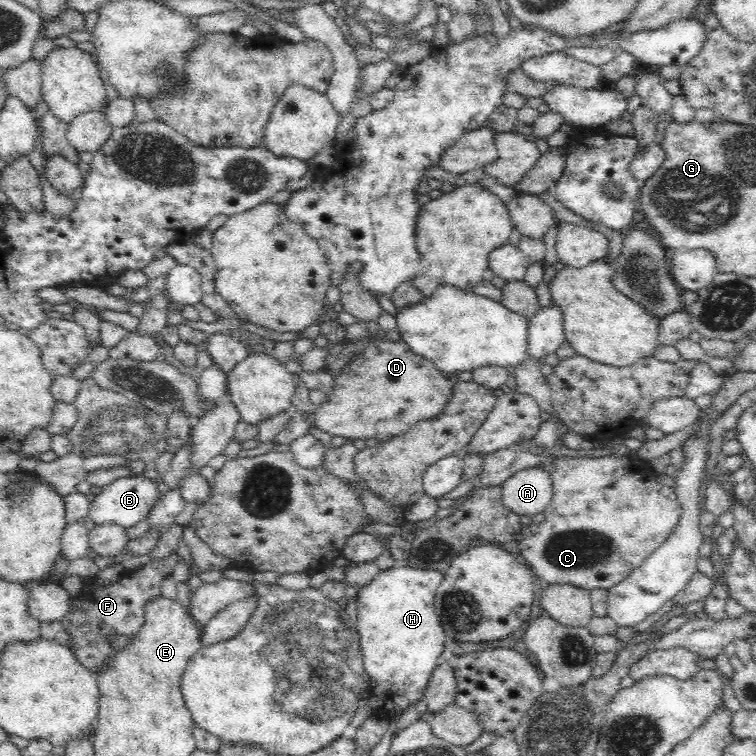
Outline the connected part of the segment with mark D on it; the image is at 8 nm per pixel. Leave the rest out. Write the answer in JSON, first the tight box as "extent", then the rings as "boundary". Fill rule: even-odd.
{"extent":[313,338,459,441],"boundary":[[[374,338],[372,342],[368,342],[368,344],[366,344],[366,348],[364,348],[358,356],[354,356],[354,358],[352,358],[352,360],[350,360],[344,368],[342,368],[342,372],[340,372],[340,374],[337,376],[332,375],[332,378],[334,378],[333,391],[327,394],[326,402],[317,408],[314,415],[313,426],[319,427],[322,432],[328,432],[328,434],[332,436],[344,436],[347,439],[376,438],[378,441],[385,441],[390,437],[398,436],[399,434],[406,432],[410,427],[413,427],[418,421],[423,421],[438,416],[444,410],[444,407],[448,404],[448,401],[452,398],[453,388],[459,381],[457,373],[440,372],[434,366],[432,361],[413,353],[404,341],[400,340],[398,342],[391,342],[386,338],[384,340]]]}

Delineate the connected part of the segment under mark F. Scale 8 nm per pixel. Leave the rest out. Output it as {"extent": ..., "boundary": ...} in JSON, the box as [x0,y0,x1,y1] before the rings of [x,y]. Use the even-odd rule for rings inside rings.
{"extent":[61,552,181,672],"boundary":[[[174,552],[167,557],[153,559],[148,565],[140,566],[140,569],[122,574],[120,579],[109,585],[95,585],[95,576],[84,581],[77,594],[81,604],[76,608],[71,607],[61,620],[62,628],[70,634],[70,648],[84,667],[95,672],[104,670],[108,660],[112,660],[112,655],[116,654],[108,637],[112,634],[135,635],[143,627],[147,602],[162,595],[162,581],[173,572],[178,560],[181,557]]]}

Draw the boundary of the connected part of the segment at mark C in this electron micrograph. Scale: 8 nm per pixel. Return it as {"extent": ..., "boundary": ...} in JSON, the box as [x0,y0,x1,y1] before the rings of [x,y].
{"extent":[513,454,682,589],"boundary":[[[626,454],[602,458],[560,456],[553,465],[549,477],[554,496],[544,512],[545,520],[538,525],[523,526],[513,547],[543,585],[611,589],[626,580],[656,548],[660,548],[680,522],[682,507],[674,486],[665,486],[648,461]]]}

